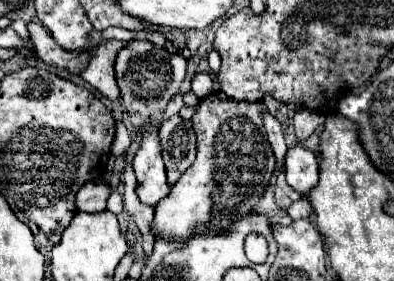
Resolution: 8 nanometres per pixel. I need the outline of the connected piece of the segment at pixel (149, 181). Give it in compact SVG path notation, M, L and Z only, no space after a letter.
M149 40L127 42L127 46L119 50L115 60L115 76L117 76L117 86L121 90L123 106L129 114L135 134L141 138L139 148L133 156L133 168L137 174L137 196L147 206L155 206L171 190L167 184L165 164L159 146L159 124L163 120L167 104L179 92L185 80L185 70L187 70L187 60L181 54L169 52L165 46L157 46Z

